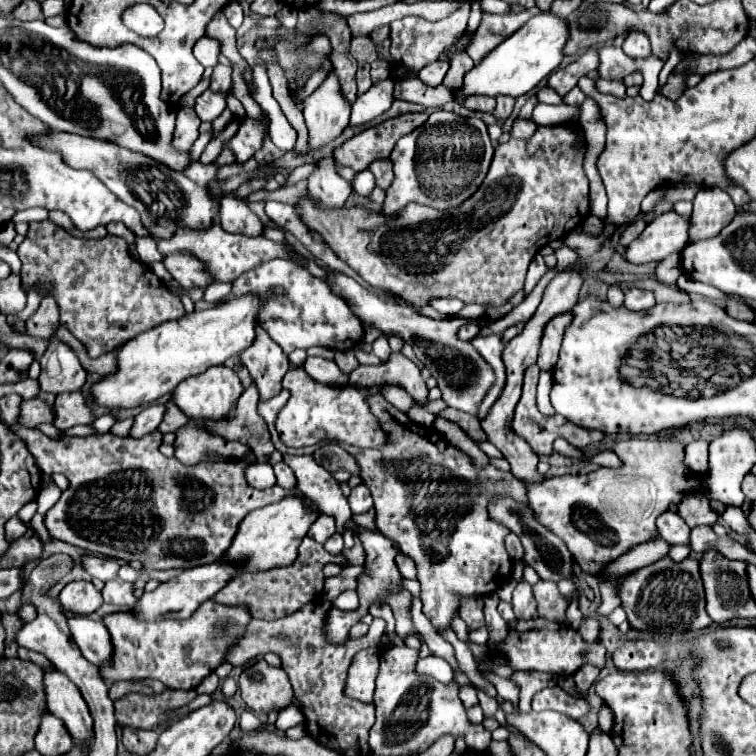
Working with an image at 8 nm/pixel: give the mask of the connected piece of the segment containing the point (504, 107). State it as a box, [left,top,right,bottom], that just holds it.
[495,96,515,120]

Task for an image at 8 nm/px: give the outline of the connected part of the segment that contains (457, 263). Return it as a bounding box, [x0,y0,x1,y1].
[295,124,589,310]

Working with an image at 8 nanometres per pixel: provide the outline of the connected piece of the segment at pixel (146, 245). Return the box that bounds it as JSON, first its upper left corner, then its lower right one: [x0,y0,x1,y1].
[135,238,163,264]

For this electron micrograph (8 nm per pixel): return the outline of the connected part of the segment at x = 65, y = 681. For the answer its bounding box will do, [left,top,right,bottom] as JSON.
[43,664,91,744]

